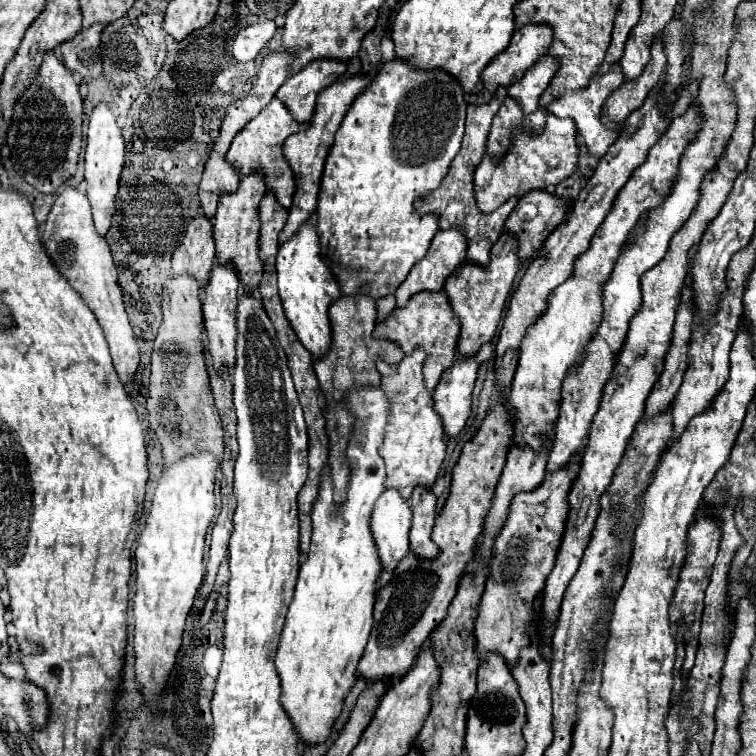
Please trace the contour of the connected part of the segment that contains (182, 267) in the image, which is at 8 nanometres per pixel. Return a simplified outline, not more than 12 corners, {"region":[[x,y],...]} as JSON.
{"region":[[198,216],[172,254],[172,276],[200,288],[214,264],[212,222]]}

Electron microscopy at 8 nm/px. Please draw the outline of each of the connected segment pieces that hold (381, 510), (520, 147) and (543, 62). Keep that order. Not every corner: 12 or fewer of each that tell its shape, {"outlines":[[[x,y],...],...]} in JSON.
{"outlines":[[[358,388],[334,512],[330,468],[274,658],[304,748],[328,740],[410,552],[384,492],[390,402]],[[548,114],[540,136],[514,136],[498,164],[482,158],[484,214],[560,184],[578,166],[576,124]],[[546,54],[508,94],[524,114],[538,110],[538,98],[548,88],[556,60]]]}

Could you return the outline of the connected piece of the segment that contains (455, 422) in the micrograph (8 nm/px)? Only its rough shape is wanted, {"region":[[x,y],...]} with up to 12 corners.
{"region":[[456,358],[434,390],[446,436],[470,416],[474,358]]}

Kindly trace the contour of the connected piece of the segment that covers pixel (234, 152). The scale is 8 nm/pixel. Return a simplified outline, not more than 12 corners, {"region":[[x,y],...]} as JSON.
{"region":[[274,98],[234,138],[228,160],[242,174],[262,168],[266,188],[292,206],[294,174],[282,144],[300,132]]}

